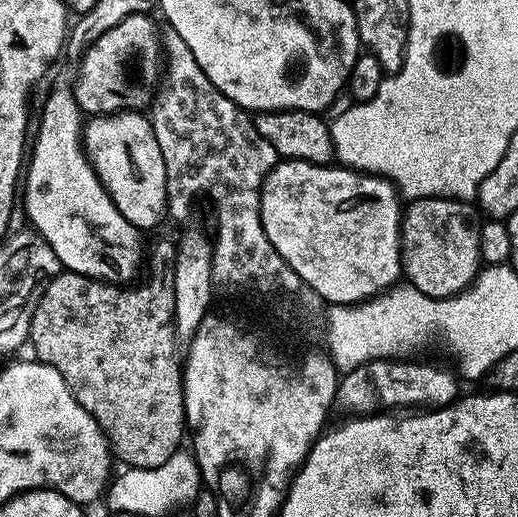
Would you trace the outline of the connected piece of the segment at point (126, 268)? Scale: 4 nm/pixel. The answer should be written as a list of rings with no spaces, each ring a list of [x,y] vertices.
[[[70,71],[60,72],[48,97],[44,100],[44,109],[40,112],[40,134],[36,146],[31,147],[30,159],[26,164],[26,208],[28,220],[33,229],[48,243],[51,255],[64,263],[70,272],[91,276],[93,280],[102,280],[117,286],[127,285],[137,279],[136,271],[141,271],[146,260],[146,248],[140,245],[141,229],[134,227],[114,206],[112,195],[104,189],[96,177],[91,162],[85,156],[82,147],[82,113],[73,88],[74,76]]]

